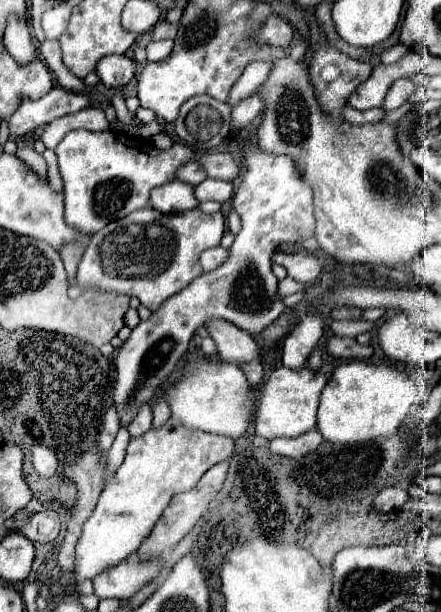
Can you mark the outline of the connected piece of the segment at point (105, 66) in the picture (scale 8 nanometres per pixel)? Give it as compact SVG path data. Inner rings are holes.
M106 55L96 65L96 75L106 87L124 87L134 77L136 63L126 55Z

